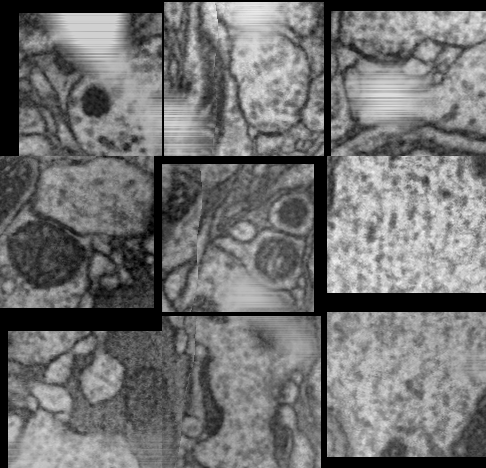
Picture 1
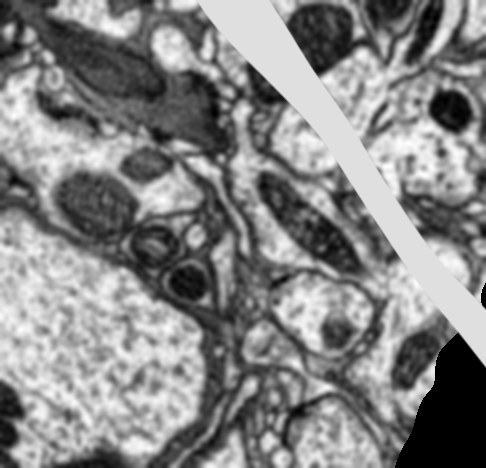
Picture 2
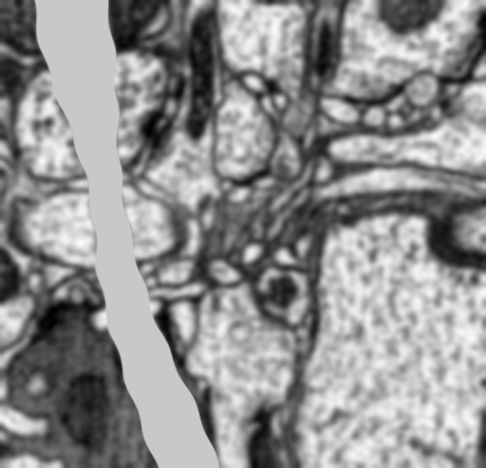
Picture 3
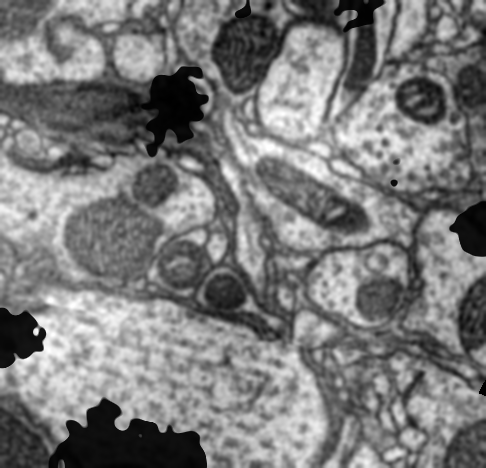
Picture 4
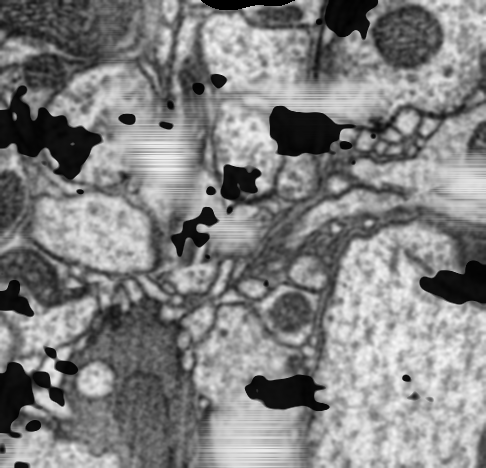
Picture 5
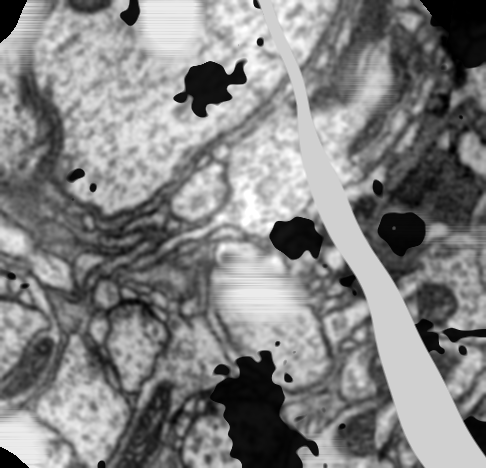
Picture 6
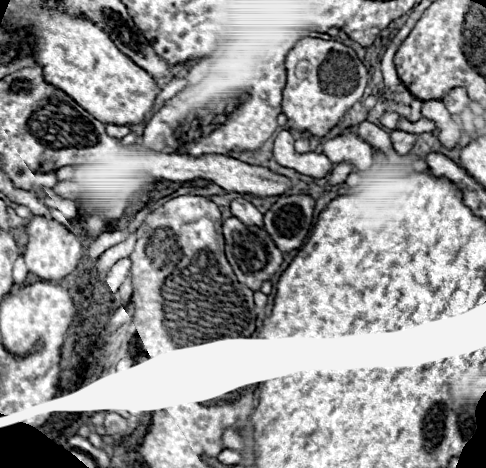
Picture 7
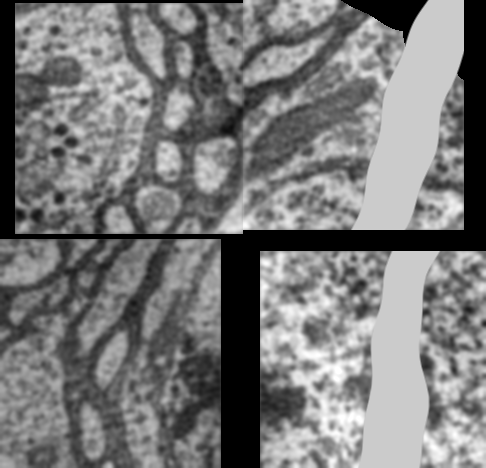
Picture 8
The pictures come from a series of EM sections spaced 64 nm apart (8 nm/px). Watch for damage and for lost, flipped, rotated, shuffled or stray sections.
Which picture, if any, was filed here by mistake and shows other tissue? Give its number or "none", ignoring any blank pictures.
8

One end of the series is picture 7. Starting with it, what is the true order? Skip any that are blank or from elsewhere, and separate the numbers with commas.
7, 4, 2, 1, 5, 3, 6

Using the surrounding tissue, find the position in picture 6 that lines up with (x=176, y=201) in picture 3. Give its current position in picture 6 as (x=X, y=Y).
(x=218, y=330)

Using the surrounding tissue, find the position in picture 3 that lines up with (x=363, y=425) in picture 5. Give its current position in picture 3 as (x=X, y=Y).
(x=360, y=404)

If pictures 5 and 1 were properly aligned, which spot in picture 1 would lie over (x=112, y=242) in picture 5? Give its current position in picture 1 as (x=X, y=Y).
(x=127, y=208)

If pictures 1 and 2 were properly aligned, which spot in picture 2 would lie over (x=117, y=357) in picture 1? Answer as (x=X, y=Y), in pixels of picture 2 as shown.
(x=183, y=75)

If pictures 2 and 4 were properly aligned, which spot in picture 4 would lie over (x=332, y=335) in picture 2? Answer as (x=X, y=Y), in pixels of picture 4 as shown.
(x=374, y=299)

